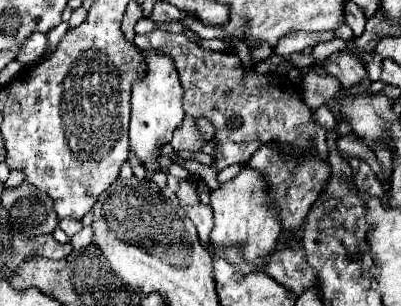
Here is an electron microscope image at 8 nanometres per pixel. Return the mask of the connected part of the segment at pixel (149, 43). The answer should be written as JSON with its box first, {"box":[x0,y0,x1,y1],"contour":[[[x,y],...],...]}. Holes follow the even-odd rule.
{"box":[133,31,327,169],"contour":[[[151,31],[147,35],[135,35],[133,41],[141,51],[155,49],[155,51],[161,51],[161,53],[165,53],[173,59],[175,69],[177,69],[179,79],[181,79],[181,85],[185,89],[185,95],[183,95],[185,113],[191,115],[191,117],[207,117],[215,125],[215,131],[217,131],[215,139],[219,141],[219,145],[217,145],[217,151],[215,151],[215,163],[213,165],[217,169],[225,169],[225,167],[235,165],[235,163],[245,163],[259,149],[259,145],[263,145],[267,141],[275,141],[277,145],[281,145],[281,149],[293,149],[293,151],[315,147],[317,155],[321,159],[327,159],[327,143],[325,143],[325,133],[327,131],[323,131],[315,123],[315,111],[303,103],[301,93],[288,78],[285,80],[282,75],[278,76],[277,73],[271,73],[271,77],[258,74],[253,69],[245,71],[241,59],[235,53],[207,51],[201,45],[191,43],[183,33],[175,35],[175,33],[169,33],[169,31]],[[249,115],[257,115],[257,119],[247,123],[245,129],[241,129],[245,117],[249,117]]]}

